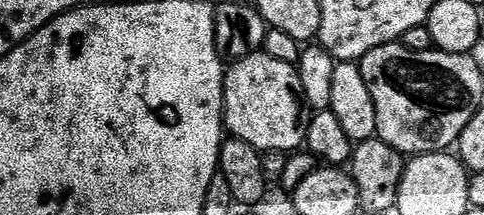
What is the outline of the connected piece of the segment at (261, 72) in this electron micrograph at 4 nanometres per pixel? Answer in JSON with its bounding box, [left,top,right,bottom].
[224,51,308,154]

